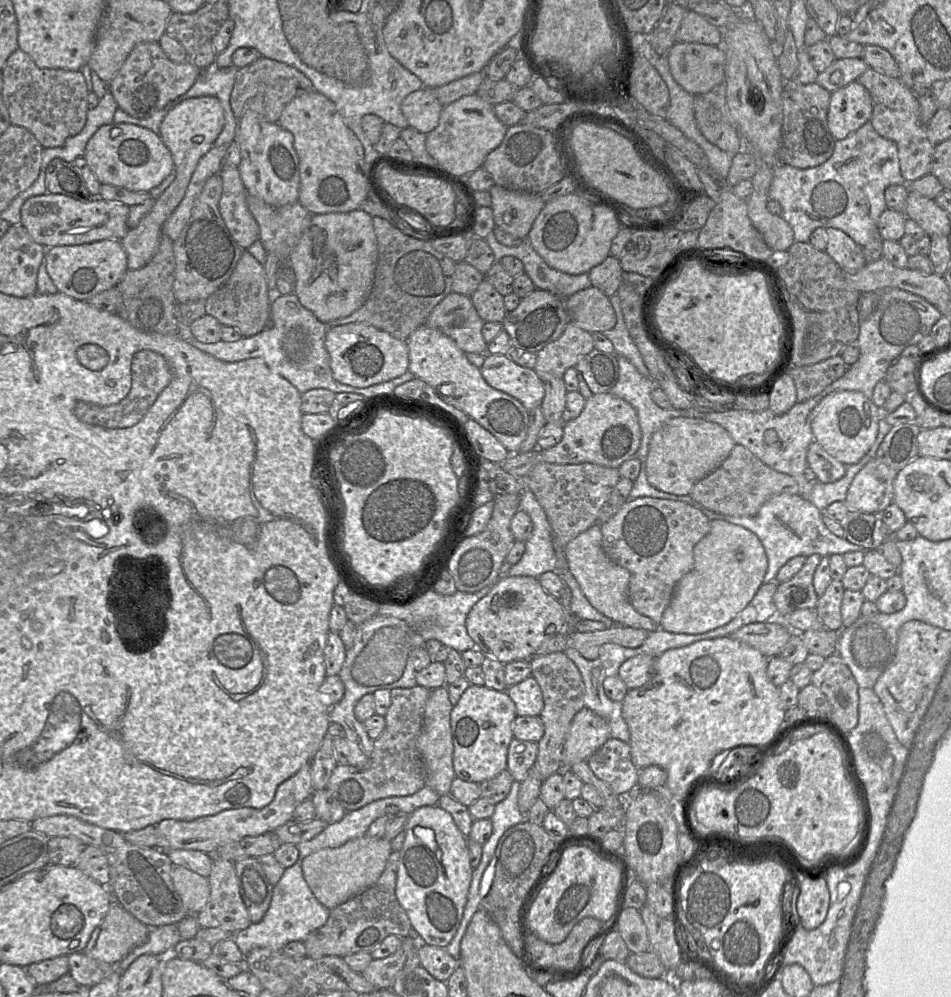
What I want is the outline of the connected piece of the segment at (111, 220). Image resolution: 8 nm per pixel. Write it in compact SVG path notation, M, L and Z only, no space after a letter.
M45 193L28 198L21 207L22 224L34 241L45 248L79 245L105 239L121 240L129 231L130 207L122 202L94 197L80 201L62 194Z

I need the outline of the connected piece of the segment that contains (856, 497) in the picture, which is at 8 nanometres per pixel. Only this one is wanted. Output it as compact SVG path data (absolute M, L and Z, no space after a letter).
M873 458L855 475L847 492L845 504L849 511L879 514L894 501L894 479L897 471Z

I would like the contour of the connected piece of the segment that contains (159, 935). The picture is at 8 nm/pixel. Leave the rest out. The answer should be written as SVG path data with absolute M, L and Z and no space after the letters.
M168 924L151 928L147 941L134 948L122 961L120 961L118 963L118 970L122 972L143 954L165 957L171 954L171 950L181 940L177 924Z

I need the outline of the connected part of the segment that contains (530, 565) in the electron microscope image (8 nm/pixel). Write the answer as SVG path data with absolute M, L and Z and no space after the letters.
M524 488L520 494L520 509L525 511L530 516L533 522L533 531L525 542L526 549L522 558L509 569L506 575L511 577L529 576L538 578L545 572L555 571L556 554L554 549L554 535L552 527L544 509L539 504L531 490Z

